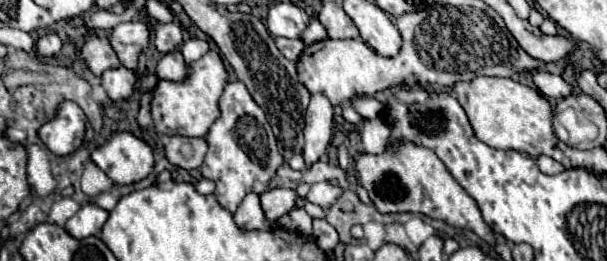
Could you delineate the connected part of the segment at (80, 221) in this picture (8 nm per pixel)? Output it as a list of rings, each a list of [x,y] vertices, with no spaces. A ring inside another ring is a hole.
[[[85,203],[67,223],[65,229],[77,237],[77,239],[85,239],[89,235],[95,235],[97,231],[101,231],[103,223],[107,221],[107,211],[101,209],[95,203]]]

